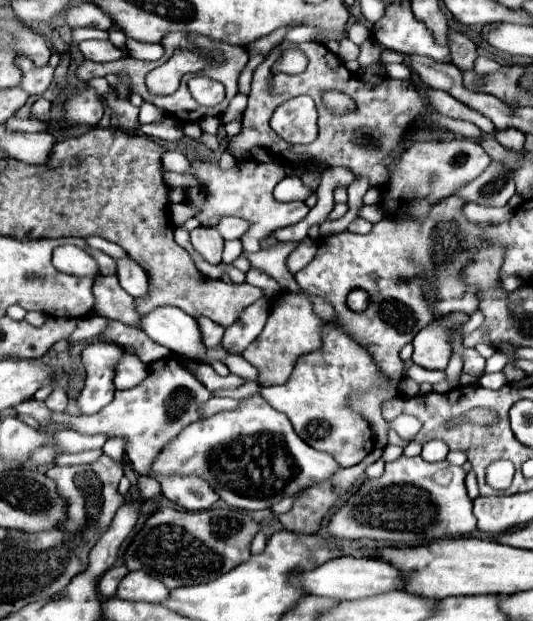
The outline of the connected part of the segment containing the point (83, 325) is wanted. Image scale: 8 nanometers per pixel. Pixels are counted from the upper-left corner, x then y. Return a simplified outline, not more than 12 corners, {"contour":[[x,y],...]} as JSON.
{"contour":[[98,315],[78,319],[66,341],[90,341],[104,333],[108,319]]}

